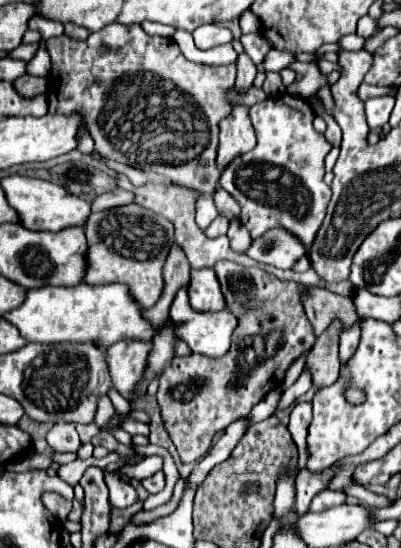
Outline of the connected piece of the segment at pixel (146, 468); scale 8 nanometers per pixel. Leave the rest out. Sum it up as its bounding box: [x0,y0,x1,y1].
[119,455,163,479]

